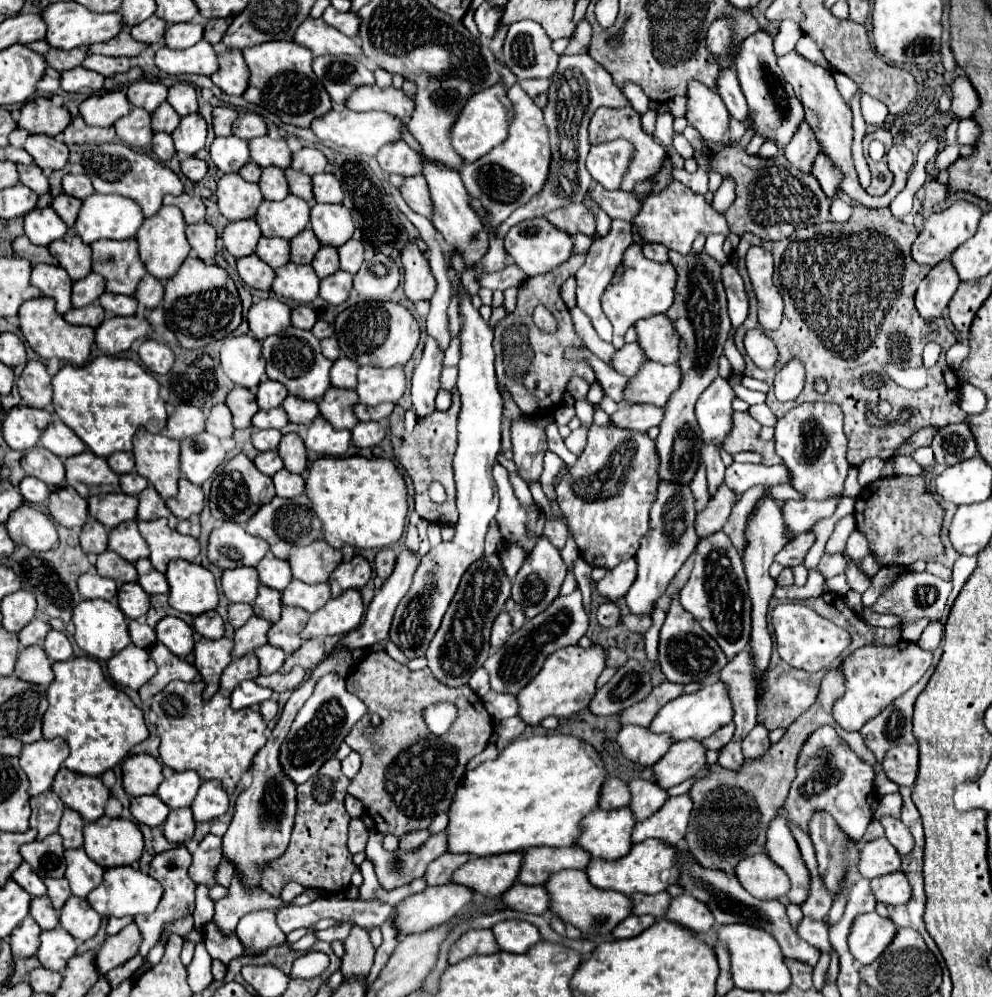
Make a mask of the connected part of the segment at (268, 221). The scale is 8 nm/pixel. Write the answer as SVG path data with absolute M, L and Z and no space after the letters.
M290 194L280 202L264 200L256 212L256 224L262 230L262 236L286 238L292 240L298 232L306 228L310 220L310 206L306 200Z

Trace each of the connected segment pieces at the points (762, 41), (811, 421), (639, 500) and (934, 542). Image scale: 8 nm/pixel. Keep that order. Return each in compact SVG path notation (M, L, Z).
M764 30L750 34L746 40L740 42L738 58L734 58L734 66L738 72L742 92L748 100L756 130L760 134L764 134L768 140L776 138L780 152L782 152L784 146L788 144L788 140L792 138L792 134L796 132L798 124L802 122L804 110L802 110L798 96L792 90L792 86L786 82L780 66L776 64L776 56L772 50L772 38Z
M802 402L794 410L786 412L778 424L776 424L776 452L782 458L784 466L792 474L792 486L806 496L806 500L826 500L830 496L836 496L844 490L844 480L850 470L850 464L846 462L846 436L842 432L842 410L836 404L826 402Z
M612 424L590 428L584 452L556 484L558 506L566 514L586 562L610 570L622 560L634 558L640 538L648 532L650 506L660 482L658 466L658 454L648 434L622 430Z
M922 476L880 478L870 488L862 488L854 516L880 566L908 566L914 560L932 560L944 550L940 540L944 510L924 488Z

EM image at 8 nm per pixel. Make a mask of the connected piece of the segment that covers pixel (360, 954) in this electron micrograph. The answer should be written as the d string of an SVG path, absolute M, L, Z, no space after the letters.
M352 926L350 936L344 940L344 950L346 950L346 954L342 956L344 976L360 978L368 976L376 952L376 948L370 942L368 930L362 930L362 926Z

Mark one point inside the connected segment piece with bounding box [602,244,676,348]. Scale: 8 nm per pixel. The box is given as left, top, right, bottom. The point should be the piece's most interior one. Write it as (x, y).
(645, 286)

